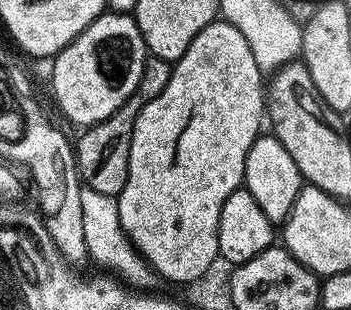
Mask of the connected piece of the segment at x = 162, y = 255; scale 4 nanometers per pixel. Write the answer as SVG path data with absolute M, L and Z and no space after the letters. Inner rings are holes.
M215 19L208 27L204 27L204 31L200 31L200 35L192 39L188 51L184 51L184 55L179 61L173 62L173 66L172 79L168 79L168 87L164 87L164 91L160 91L160 95L156 95L156 99L152 99L152 103L148 103L148 107L140 111L136 127L132 127L132 143L128 151L128 179L118 193L117 203L120 227L139 256L159 278L162 276L166 281L175 281L180 287L186 287L190 282L200 278L211 262L219 257L220 207L224 207L224 199L228 199L232 191L243 188L244 159L248 159L248 147L252 147L254 140L263 132L264 110L268 105L268 97L264 92L264 71L256 63L256 59L252 59L252 47L248 47L248 39L244 39L244 35L240 35L240 31L236 31L236 27L232 27L224 19Z

